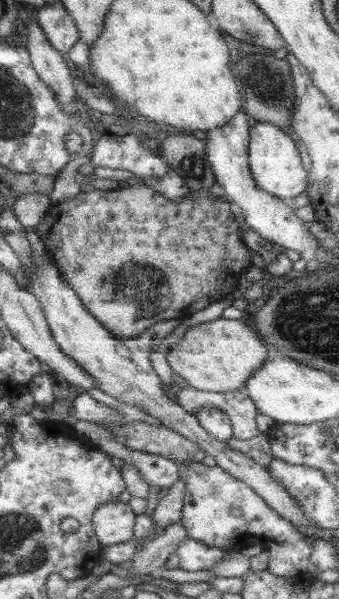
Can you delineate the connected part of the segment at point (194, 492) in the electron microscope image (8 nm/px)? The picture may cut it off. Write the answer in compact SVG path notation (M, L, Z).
M199 461L178 463L188 491L182 523L193 537L206 545L226 551L240 551L241 543L260 541L269 545L269 569L284 577L309 572L315 547L308 536L276 511L250 484L237 479L220 465L210 467Z

